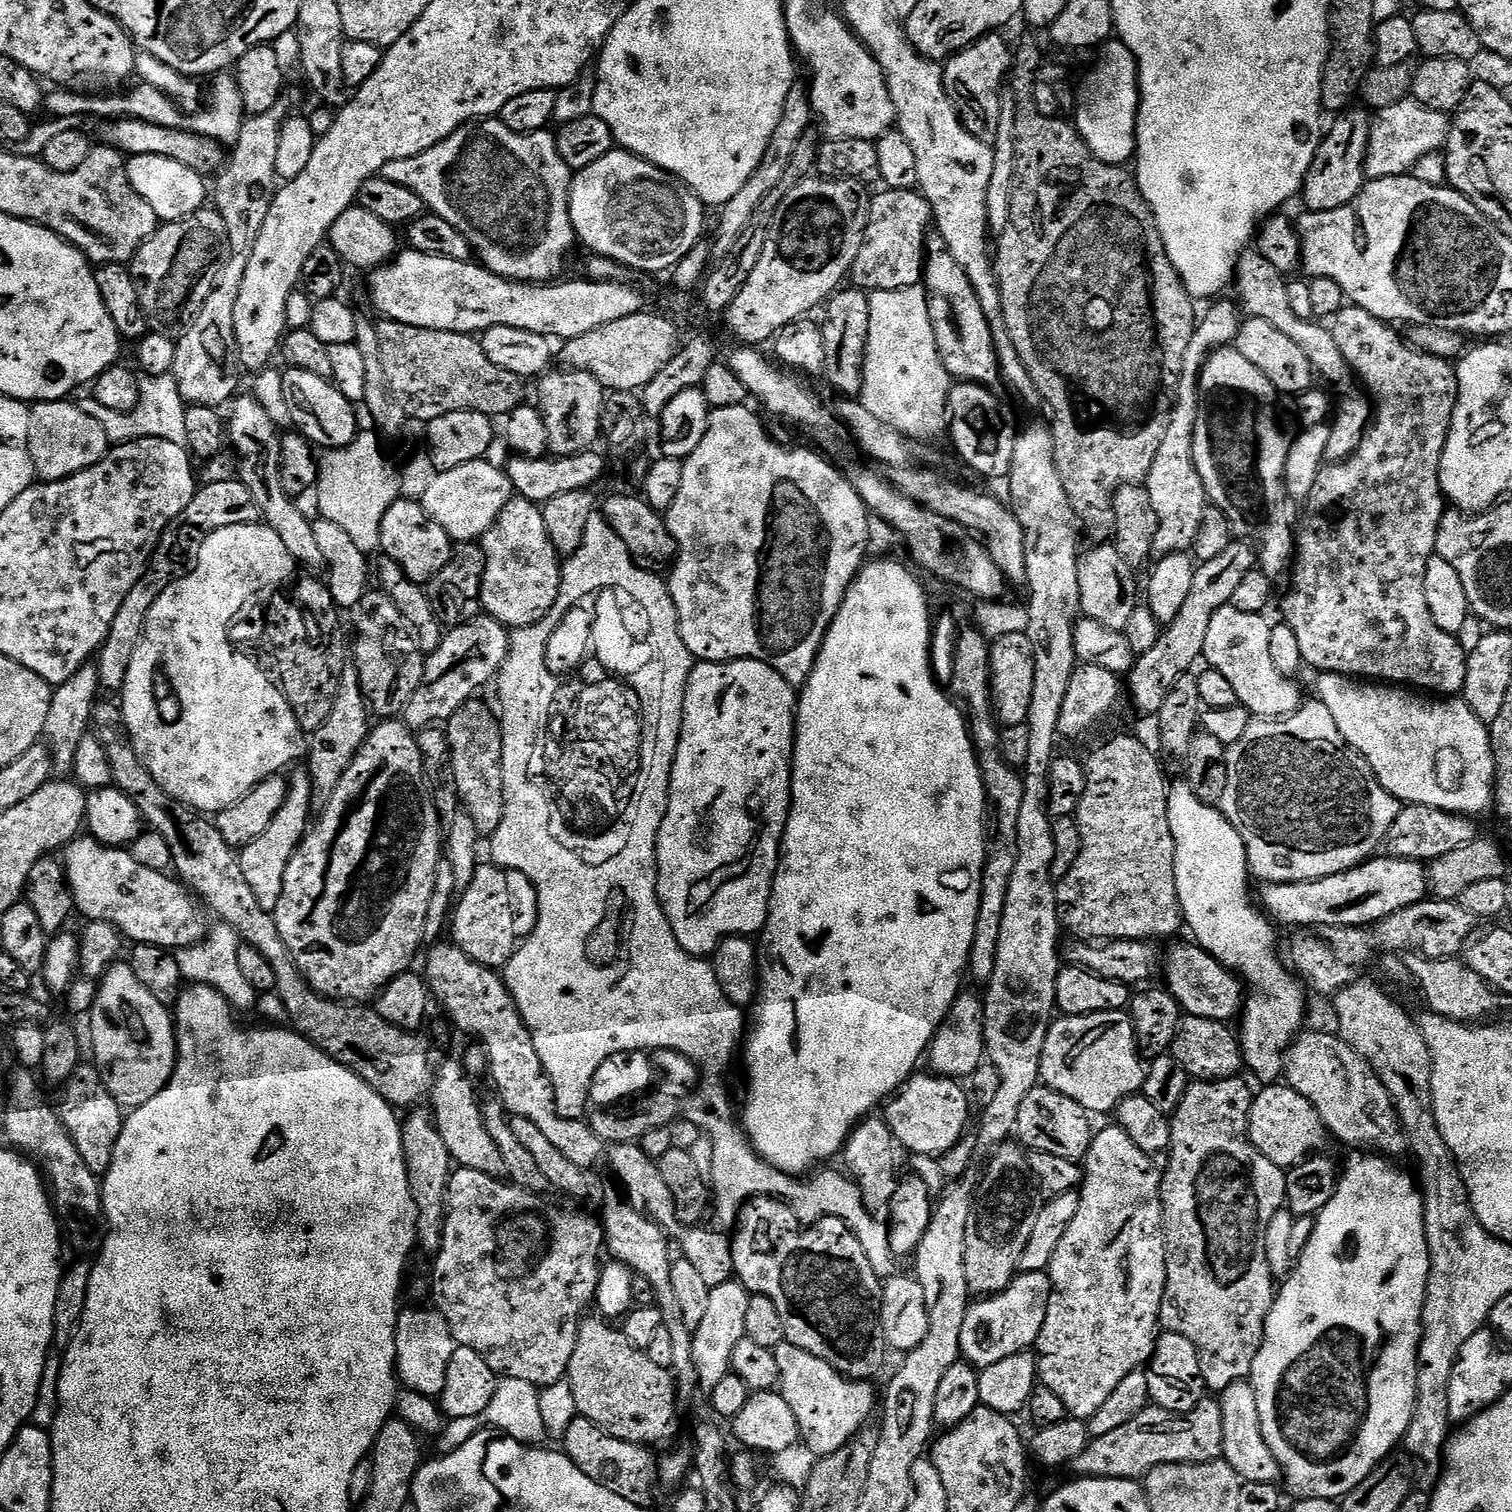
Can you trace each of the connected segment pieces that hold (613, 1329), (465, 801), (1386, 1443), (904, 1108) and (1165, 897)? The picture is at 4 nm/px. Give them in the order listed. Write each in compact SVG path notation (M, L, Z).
M600 1314L592 1315L585 1315L580 1322L574 1358L570 1358L566 1377L574 1390L577 1413L602 1426L602 1430L631 1444L657 1446L656 1444L664 1444L667 1440L674 1439L678 1393L673 1373L658 1366L658 1362L654 1362L654 1358L650 1358L647 1351L639 1348L615 1323L609 1322Z
M480 698L468 700L446 722L446 731L450 750L452 751L452 765L458 782L458 790L462 801L463 811L468 812L478 826L481 837L491 837L493 832L504 821L504 783L502 782L502 734L497 713L488 704L483 704Z
M1360 1154L1357 1160L1352 1160L1348 1164L1348 1169L1339 1173L1336 1181L1336 1189L1334 1190L1334 1198L1330 1198L1330 1202L1326 1202L1326 1206L1315 1217L1316 1225L1310 1234L1310 1242L1306 1242L1304 1249L1299 1252L1298 1259L1295 1261L1294 1267L1288 1273L1284 1284L1279 1285L1278 1291L1275 1293L1272 1308L1268 1312L1266 1318L1266 1326L1264 1327L1264 1341L1258 1350L1258 1358L1254 1358L1254 1366L1250 1383L1254 1394L1258 1398L1258 1418L1262 1422L1262 1434L1266 1438L1266 1446L1270 1446L1270 1450L1274 1454L1274 1458L1278 1458L1280 1470L1283 1479L1288 1480L1288 1484L1297 1493L1300 1498L1330 1498L1339 1501L1341 1498L1348 1496L1350 1490L1354 1490L1354 1486L1358 1486L1365 1478L1378 1467L1391 1452L1397 1451L1398 1445L1403 1441L1406 1430L1412 1421L1412 1415L1416 1409L1416 1383L1418 1382L1418 1374L1420 1373L1420 1340L1424 1337L1424 1299L1426 1298L1426 1290L1428 1289L1428 1275L1430 1274L1430 1266L1432 1265L1432 1255L1428 1253L1428 1239L1426 1238L1426 1226L1424 1225L1424 1193L1418 1183L1417 1177L1412 1176L1408 1172L1403 1172L1399 1168L1399 1163L1393 1162L1389 1157L1383 1154Z
M913 1074L908 1083L887 1101L886 1119L897 1145L913 1157L931 1156L939 1158L946 1154L962 1138L968 1124L969 1093L963 1083L947 1076Z
M1116 736L1106 741L1084 764L1084 773L1088 775L1086 794L1082 794L1082 802L1074 813L1082 834L1082 850L1078 862L1070 866L1070 874L1059 877L1056 885L1062 924L1073 932L1073 937L1089 942L1152 942L1157 939L1155 936L1172 936L1182 928L1174 874L1176 847L1168 817L1170 780L1164 777L1161 757L1157 756L1136 736Z

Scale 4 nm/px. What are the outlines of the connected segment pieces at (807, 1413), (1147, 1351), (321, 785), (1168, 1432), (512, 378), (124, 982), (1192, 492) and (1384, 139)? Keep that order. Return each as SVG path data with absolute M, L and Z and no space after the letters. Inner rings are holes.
M785 1342L776 1347L774 1351L780 1367L778 1391L786 1398L786 1402L790 1402L790 1408L794 1410L794 1416L798 1418L803 1443L805 1445L808 1443L809 1450L816 1458L834 1454L834 1450L842 1450L842 1446L846 1446L846 1442L850 1442L850 1438L858 1435L861 1428L871 1421L868 1419L871 1418L872 1411L876 1406L878 1408L878 1394L876 1398L876 1392L871 1388L873 1385L866 1380L853 1380L845 1376L837 1365L807 1352L802 1346L794 1346Z
M1118 1126L1111 1127L1104 1128L1101 1132L1099 1129L1093 1135L1090 1150L1083 1158L1084 1178L1078 1189L1080 1194L1078 1214L1074 1214L1074 1222L1070 1222L1066 1234L1062 1237L1062 1242L1058 1242L1058 1250L1054 1250L1054 1258L1047 1266L1048 1277L1052 1280L1052 1293L1046 1310L1046 1322L1042 1322L1040 1336L1034 1345L1035 1351L1038 1353L1039 1383L1045 1388L1054 1390L1054 1394L1058 1394L1058 1398L1062 1398L1062 1403L1066 1405L1071 1419L1085 1422L1094 1414L1098 1414L1098 1409L1106 1406L1106 1398L1110 1398L1110 1394L1114 1394L1114 1390L1118 1390L1118 1386L1122 1383L1122 1378L1126 1378L1126 1374L1141 1371L1152 1359L1152 1351L1156 1345L1160 1328L1160 1307L1166 1290L1168 1248L1164 1245L1164 1207L1160 1201L1161 1169L1158 1167L1157 1161L1152 1160L1142 1150L1138 1150L1138 1146L1134 1146L1134 1141L1130 1138L1130 1134L1126 1134L1126 1130L1122 1130Z
M347 666L342 670L338 694L334 698L334 710L330 710L330 718L326 718L326 722L322 722L322 726L311 733L310 743L306 748L306 767L312 779L313 809L323 810L330 802L334 790L338 790L342 774L346 774L358 750L366 742L370 731L368 716L370 717L368 699L364 697L358 670L355 666Z
M1216 1398L1200 1400L1198 1406L1194 1406L1194 1410L1189 1412L1175 1412L1149 1406L1142 1410L1142 1414L1138 1414L1138 1418L1130 1418L1130 1422L1126 1422L1126 1426L1113 1430L1110 1434L1091 1437L1086 1450L1082 1454L1078 1454L1078 1458L1072 1460L1070 1468L1071 1471L1076 1471L1073 1473L1080 1478L1139 1481L1147 1476L1150 1470L1163 1464L1201 1464L1218 1460L1224 1454L1222 1426L1222 1410L1219 1399Z
M387 318L377 323L376 329L386 378L413 421L427 422L467 408L493 418L504 418L525 403L525 381L513 372L494 366L475 335L408 326Z
M117 962L108 969L108 972L99 981L96 991L96 1001L90 1013L92 1019L92 1052L95 1063L98 1065L108 1093L119 1102L121 1108L131 1110L141 1108L154 1094L158 1094L168 1084L172 1072L176 1068L178 1059L178 1045L174 1016L171 1011L138 978L134 978L131 963Z
M1235 299L1215 301L1196 325L1194 336L1183 359L1183 372L1176 388L1175 406L1171 412L1170 426L1155 454L1154 466L1150 466L1146 487L1150 502L1154 502L1154 514L1158 514L1158 534L1154 534L1153 557L1168 556L1171 552L1188 552L1196 543L1200 527L1206 522L1204 511L1210 505L1209 489L1204 487L1194 466L1194 426L1200 413L1200 372L1208 357L1217 348L1231 345L1240 332L1242 312Z
M1414 98L1394 102L1394 106L1379 109L1372 116L1368 157L1364 170L1368 180L1381 180L1391 176L1403 176L1411 173L1416 164L1426 158L1426 154L1439 152L1448 143L1450 120L1438 110L1430 110Z

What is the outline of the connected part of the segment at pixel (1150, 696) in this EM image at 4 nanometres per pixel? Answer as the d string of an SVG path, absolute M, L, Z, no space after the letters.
M1234 542L1226 546L1218 558L1205 560L1197 567L1190 594L1186 594L1186 602L1182 610L1178 610L1178 618L1161 631L1157 644L1151 650L1135 657L1135 664L1126 673L1126 692L1132 695L1132 704L1138 711L1158 714L1162 710L1162 702L1166 702L1170 686L1174 686L1180 675L1193 667L1196 659L1199 661L1203 657L1210 618L1214 618L1218 610L1231 605L1234 590L1238 590L1242 578L1253 572L1257 564L1258 552L1253 545L1251 548L1248 544Z

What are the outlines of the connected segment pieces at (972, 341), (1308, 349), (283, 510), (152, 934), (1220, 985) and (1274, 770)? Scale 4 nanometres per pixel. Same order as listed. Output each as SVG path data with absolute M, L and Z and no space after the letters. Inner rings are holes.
M938 234L929 235L926 252L922 287L928 294L930 322L934 326L938 354L946 366L949 377L957 381L996 386L996 383L1001 383L1002 373L996 357L992 327L982 310L982 302L966 270L958 266L954 254L948 252L946 242Z
M1245 250L1240 255L1240 260L1236 264L1234 288L1240 291L1238 300L1243 311L1254 318L1266 318L1266 322L1278 326L1278 330L1282 330L1282 334L1286 334L1288 338L1294 338L1294 342L1298 342L1298 346L1302 346L1306 358L1310 358L1313 369L1319 375L1320 372L1324 376L1332 376L1335 372L1340 376L1349 374L1349 362L1342 354L1342 350L1338 348L1338 342L1334 342L1331 327L1324 325L1323 328L1322 325L1316 324L1320 322L1315 319L1298 318L1298 314L1294 314L1294 309L1290 306L1288 286L1289 281L1284 273L1278 270L1278 266L1272 266L1259 250Z
M237 395L231 401L232 420L227 421L226 432L230 444L236 447L238 457L238 479L254 494L254 502L260 508L260 515L269 528L274 530L285 543L292 557L301 565L320 569L325 565L322 550L315 539L312 520L299 508L297 501L286 494L282 486L280 469L280 437L278 426L266 414L266 410L257 402L255 395Z
M81 834L63 849L62 859L68 874L68 885L76 903L75 911L79 915L81 912L85 921L101 920L112 924L118 929L121 937L128 939L129 936L132 944L153 944L169 950L190 948L204 939L206 923L204 924L204 916L200 913L201 905L197 897L167 871L142 866L133 858L127 847L109 846L91 834Z
M1195 942L1189 944L1180 944L1177 948L1172 948L1168 952L1168 961L1163 961L1162 976L1166 981L1166 987L1171 992L1173 998L1180 1004L1181 1009L1189 1016L1201 1016L1211 1020L1231 1021L1231 1016L1235 1017L1241 1011L1242 1005L1246 999L1246 988L1239 976L1224 965L1218 963L1216 959Z
M1319 702L1301 703L1300 709L1292 713L1291 716L1253 719L1252 724L1246 726L1246 734L1242 734L1242 738L1238 738L1238 742L1234 742L1229 747L1228 769L1230 770L1230 779L1226 782L1226 794L1220 799L1219 807L1230 823L1239 828L1244 845L1248 848L1248 864L1251 875L1255 879L1257 876L1260 882L1293 884L1303 880L1317 880L1323 876L1344 872L1355 864L1364 863L1377 851L1375 848L1379 844L1381 847L1387 841L1388 831L1394 826L1402 807L1401 801L1387 792L1377 780L1370 762L1366 762L1364 755L1350 742L1346 742L1346 738L1342 738L1342 730L1338 730L1338 726L1334 722L1334 714L1330 714L1330 710L1326 710L1326 706Z

